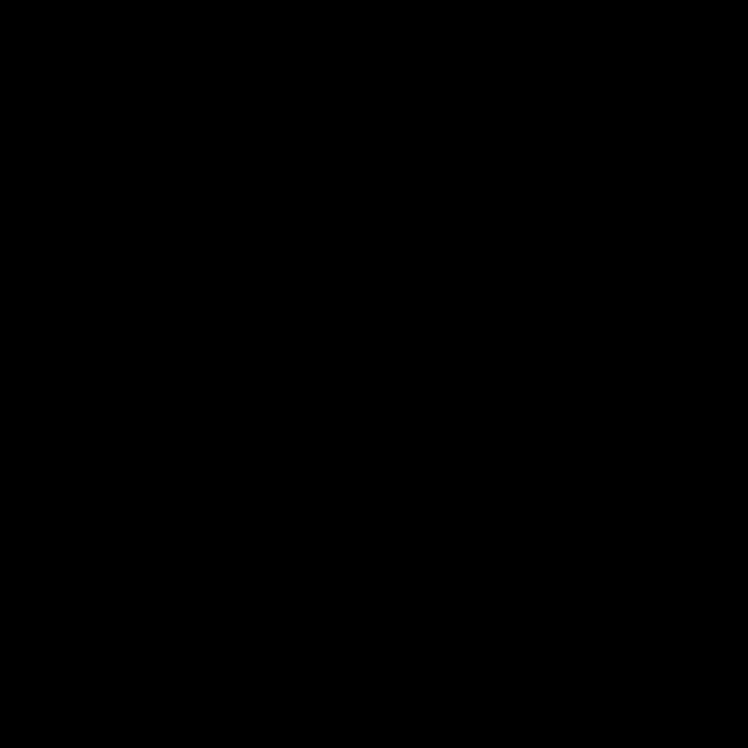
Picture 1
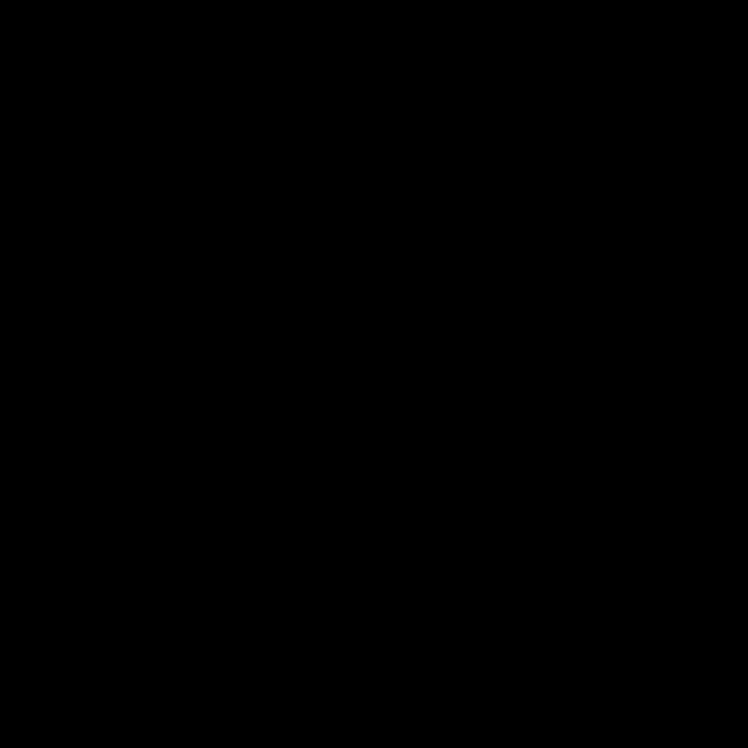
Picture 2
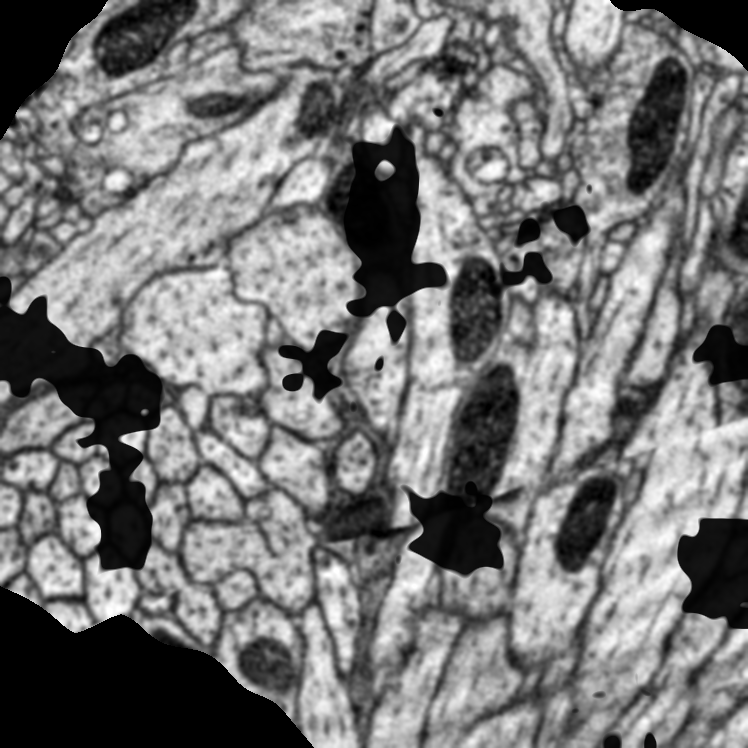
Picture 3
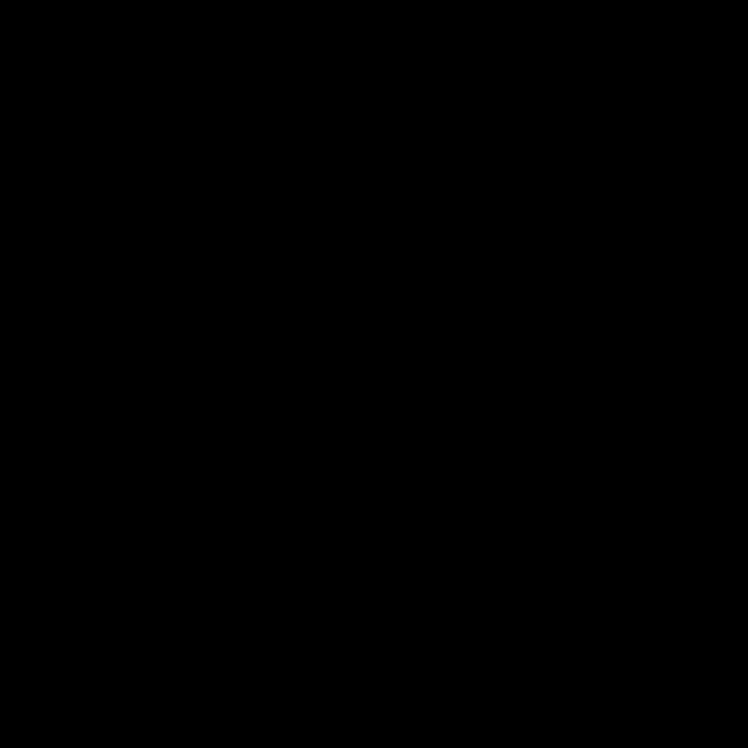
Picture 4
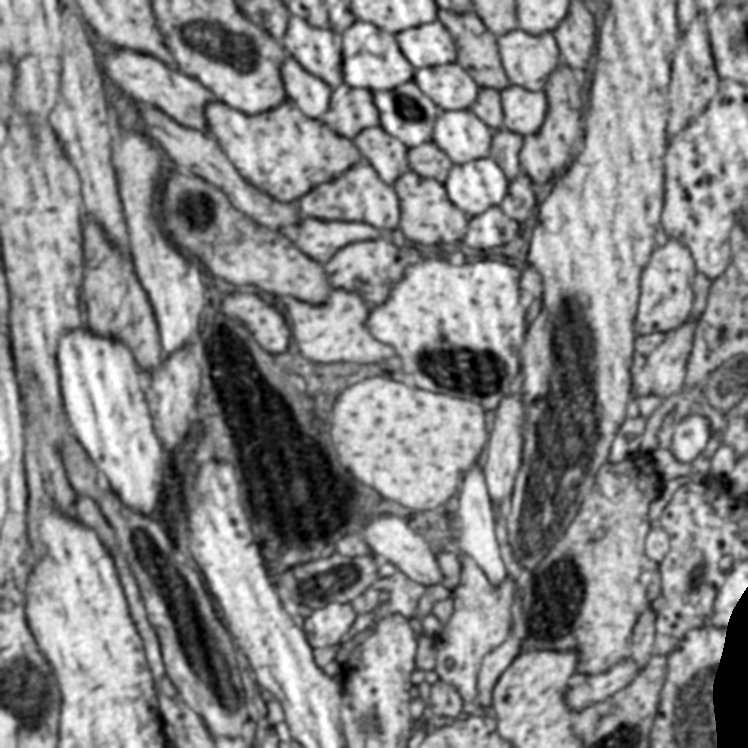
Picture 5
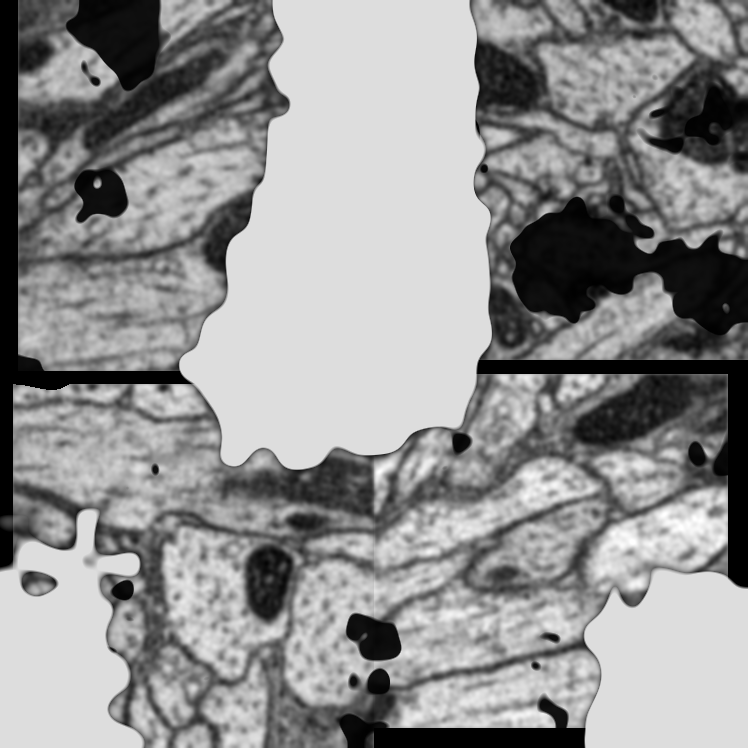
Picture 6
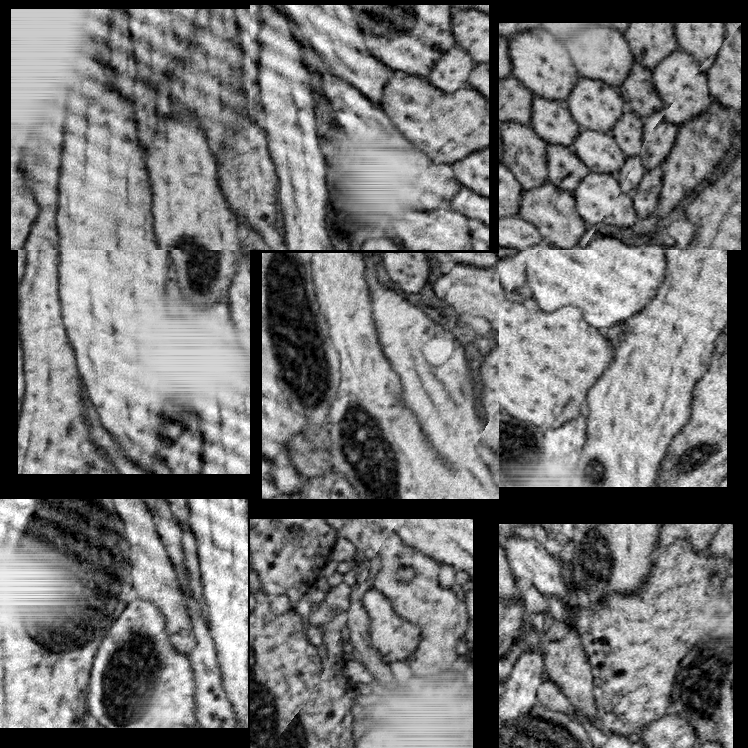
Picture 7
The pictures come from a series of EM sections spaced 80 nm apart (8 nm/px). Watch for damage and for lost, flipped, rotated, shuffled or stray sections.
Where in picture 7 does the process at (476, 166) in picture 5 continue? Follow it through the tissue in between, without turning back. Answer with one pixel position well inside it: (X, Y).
(599, 200)

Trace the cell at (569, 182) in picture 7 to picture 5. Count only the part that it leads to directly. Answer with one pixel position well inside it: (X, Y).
(427, 161)

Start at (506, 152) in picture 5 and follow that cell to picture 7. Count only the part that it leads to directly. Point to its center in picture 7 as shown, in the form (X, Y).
(656, 144)

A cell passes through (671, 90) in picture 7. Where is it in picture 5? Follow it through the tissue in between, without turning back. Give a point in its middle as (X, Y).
(528, 62)

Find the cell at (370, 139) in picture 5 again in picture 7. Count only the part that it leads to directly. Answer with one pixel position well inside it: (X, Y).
(524, 157)

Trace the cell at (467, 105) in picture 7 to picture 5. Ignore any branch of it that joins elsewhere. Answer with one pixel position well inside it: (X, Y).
(280, 154)

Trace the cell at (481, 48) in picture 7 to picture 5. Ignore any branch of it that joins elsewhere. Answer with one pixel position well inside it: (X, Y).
(318, 52)

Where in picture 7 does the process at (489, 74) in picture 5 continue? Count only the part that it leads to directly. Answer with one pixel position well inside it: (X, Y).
(639, 99)

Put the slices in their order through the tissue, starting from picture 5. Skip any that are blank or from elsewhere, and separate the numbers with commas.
5, 6, 3, 7

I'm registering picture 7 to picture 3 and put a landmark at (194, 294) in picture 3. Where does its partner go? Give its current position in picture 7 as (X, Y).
(607, 290)

